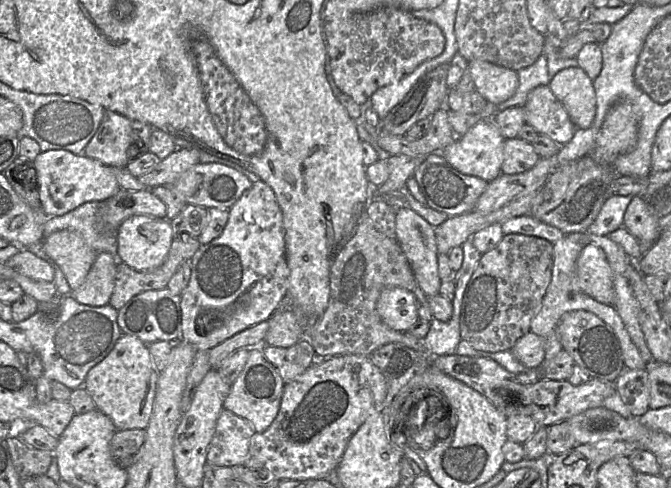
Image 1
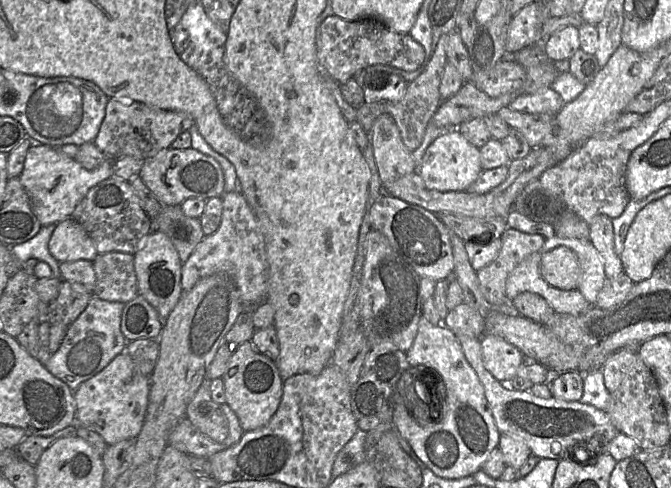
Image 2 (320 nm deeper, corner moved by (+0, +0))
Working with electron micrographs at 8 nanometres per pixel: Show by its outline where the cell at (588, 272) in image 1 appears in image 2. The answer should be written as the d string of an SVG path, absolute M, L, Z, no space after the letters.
M560 246L543 253L540 273L554 288L578 290L581 268L576 253L568 247Z

